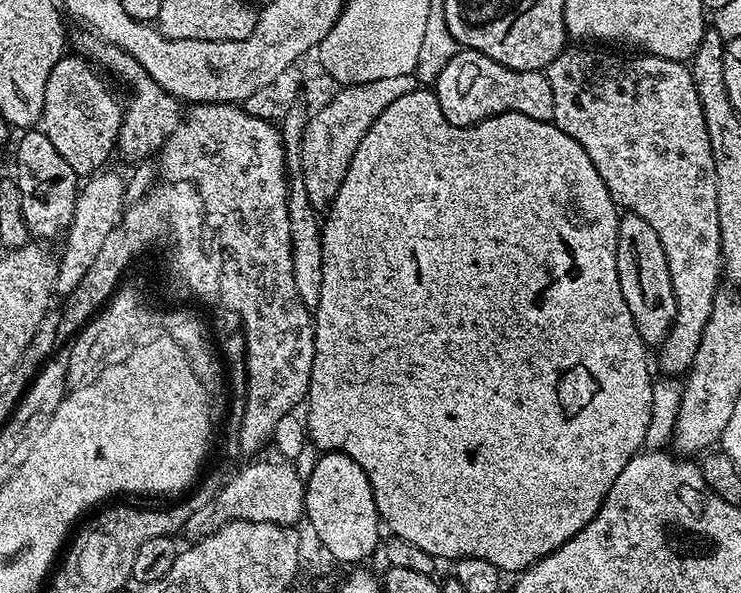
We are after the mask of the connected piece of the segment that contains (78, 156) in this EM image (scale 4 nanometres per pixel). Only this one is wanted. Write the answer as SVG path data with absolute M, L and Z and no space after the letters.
M75 55L61 56L54 70L50 70L50 78L46 78L46 102L42 117L42 131L46 134L46 138L50 138L50 142L54 142L58 154L66 158L70 170L74 170L77 177L88 178L99 173L107 165L104 163L111 158L112 152L114 156L117 151L116 139L121 126L124 125L125 105L116 101L115 94L108 89L107 82L109 81L100 72L83 55Z

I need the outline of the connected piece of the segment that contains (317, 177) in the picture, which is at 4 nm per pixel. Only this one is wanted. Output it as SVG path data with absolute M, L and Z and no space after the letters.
M402 74L399 78L381 78L378 82L341 87L332 102L320 111L315 111L303 130L301 144L302 170L309 200L316 208L330 204L349 169L350 159L358 148L358 142L374 126L378 114L390 106L402 94L410 94L418 86L415 75Z

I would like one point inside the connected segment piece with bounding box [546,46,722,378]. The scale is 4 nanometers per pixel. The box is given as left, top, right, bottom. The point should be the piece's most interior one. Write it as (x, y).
(639, 120)

